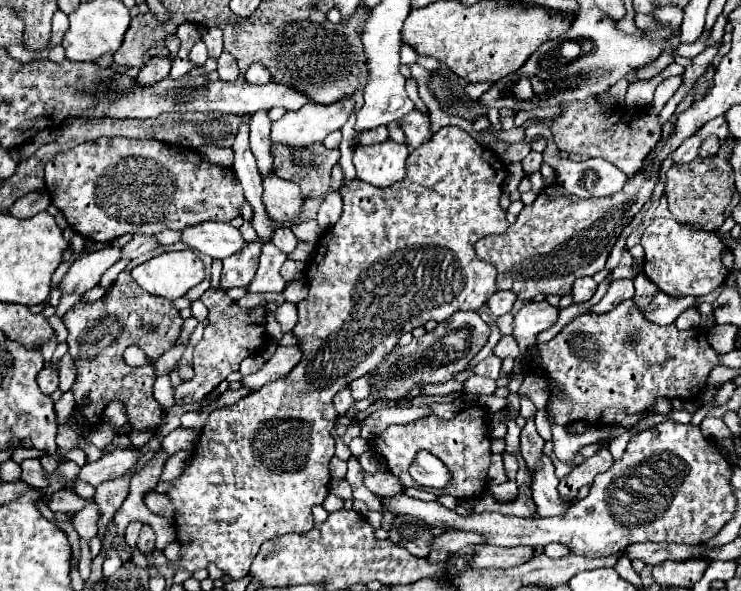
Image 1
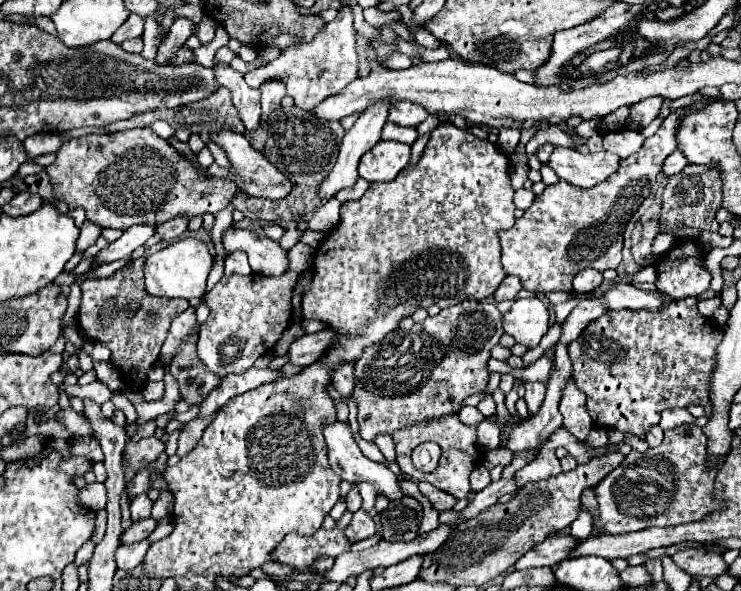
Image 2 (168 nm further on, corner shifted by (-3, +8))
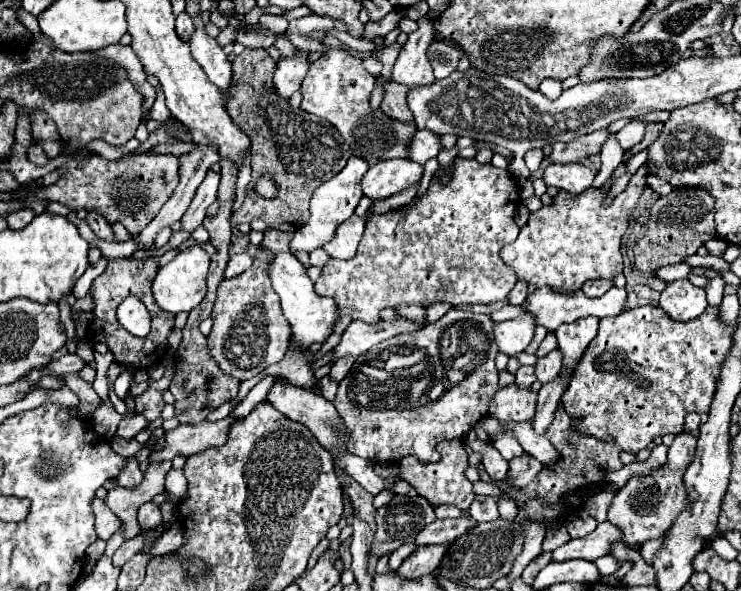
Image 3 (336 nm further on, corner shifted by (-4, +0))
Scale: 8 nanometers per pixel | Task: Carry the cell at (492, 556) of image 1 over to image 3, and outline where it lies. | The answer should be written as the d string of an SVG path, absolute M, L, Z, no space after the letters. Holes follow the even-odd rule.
M603 522L589 536L569 540L565 546L557 548L553 552L553 560L563 562L563 560L581 558L581 560L593 562L593 560L597 560L601 556L607 556L611 552L611 544L615 544L615 542L625 544L621 528L617 528L615 524L609 524L609 522Z

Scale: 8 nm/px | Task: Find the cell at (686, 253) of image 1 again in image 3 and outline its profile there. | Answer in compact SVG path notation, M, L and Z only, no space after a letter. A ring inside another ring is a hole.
M675 280L661 292L659 306L677 322L693 320L707 308L705 290L693 286L689 280Z

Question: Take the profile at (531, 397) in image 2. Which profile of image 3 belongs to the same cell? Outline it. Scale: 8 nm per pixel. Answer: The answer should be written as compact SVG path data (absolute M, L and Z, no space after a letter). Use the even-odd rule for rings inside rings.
M559 348L551 350L545 358L539 358L539 362L535 364L537 380L541 384L547 384L549 380L553 380L561 372L561 362L563 362L563 354Z

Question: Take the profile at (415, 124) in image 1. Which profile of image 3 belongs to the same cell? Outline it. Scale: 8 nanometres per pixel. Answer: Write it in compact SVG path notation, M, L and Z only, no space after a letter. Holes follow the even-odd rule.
M393 80L385 82L385 92L383 92L383 102L381 102L381 108L385 110L385 114L401 120L401 122L409 122L413 120L413 114L409 112L407 108L407 92L409 88L403 86L403 84L397 84Z

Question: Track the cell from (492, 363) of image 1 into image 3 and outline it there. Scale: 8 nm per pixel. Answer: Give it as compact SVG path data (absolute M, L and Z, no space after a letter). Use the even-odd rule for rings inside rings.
M519 366L519 370L515 372L515 382L519 388L530 388L533 380L535 380L535 368L533 366Z

